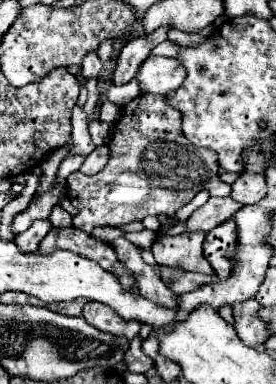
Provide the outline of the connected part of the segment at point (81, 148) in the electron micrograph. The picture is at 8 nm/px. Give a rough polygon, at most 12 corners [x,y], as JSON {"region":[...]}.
{"region":[[73,108],[73,148],[67,156],[95,150],[85,112]]}

